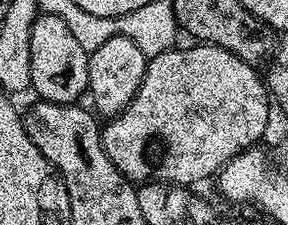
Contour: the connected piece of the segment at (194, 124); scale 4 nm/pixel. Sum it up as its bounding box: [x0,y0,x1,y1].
[101,45,272,185]

